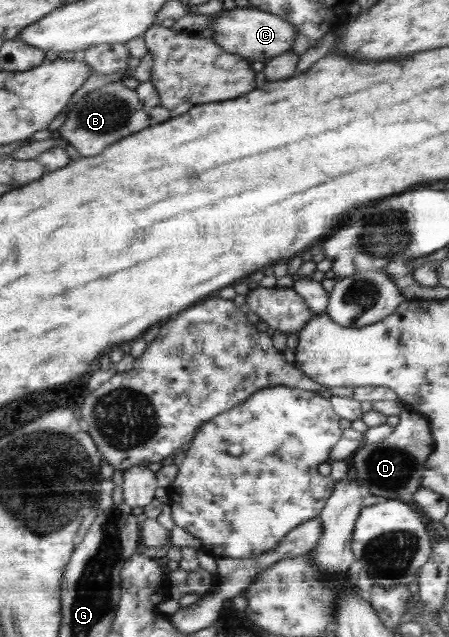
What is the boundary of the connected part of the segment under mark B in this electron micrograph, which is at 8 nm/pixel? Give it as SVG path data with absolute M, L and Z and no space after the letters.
M121 81L90 91L74 104L58 131L60 137L66 139L70 146L74 146L81 157L96 156L100 151L109 148L108 145L148 128L150 125L148 111L150 108L139 101L135 91L126 88Z

